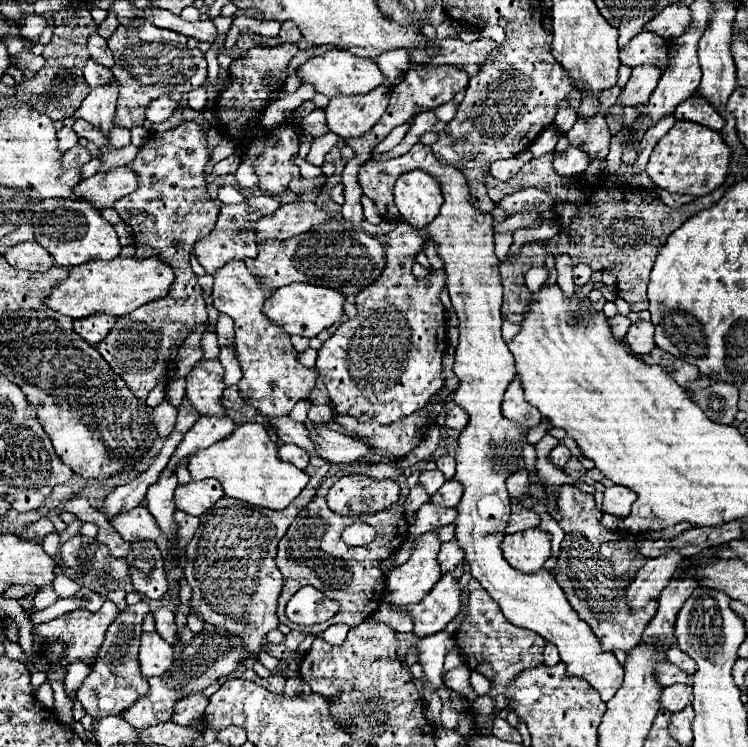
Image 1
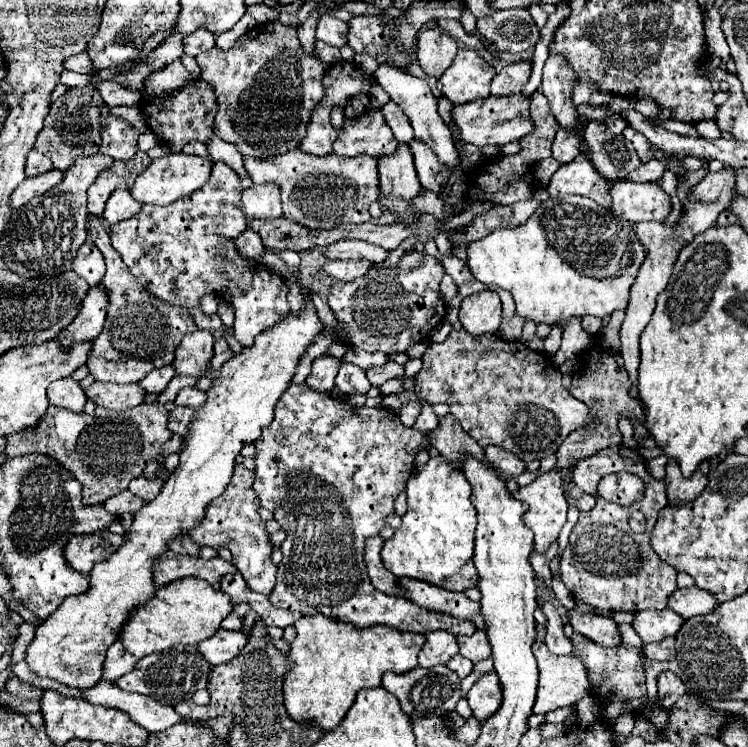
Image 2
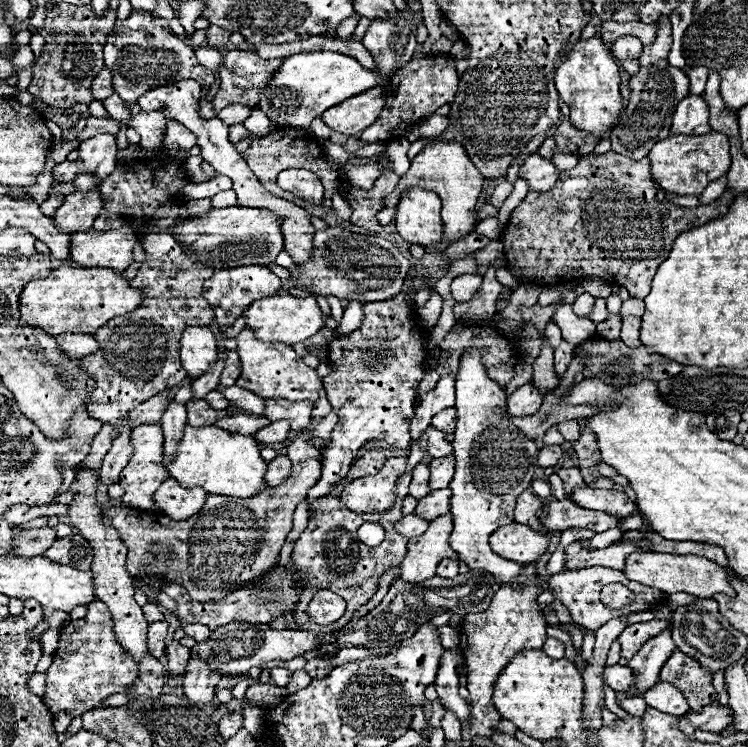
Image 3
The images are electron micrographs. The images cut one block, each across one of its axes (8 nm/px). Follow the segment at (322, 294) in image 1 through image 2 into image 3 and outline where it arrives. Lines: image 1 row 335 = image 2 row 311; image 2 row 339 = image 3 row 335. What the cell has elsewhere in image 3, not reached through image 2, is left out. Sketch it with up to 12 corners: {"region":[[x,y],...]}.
{"region":[[314,296],[254,300],[246,326],[260,340],[306,342],[324,326]]}

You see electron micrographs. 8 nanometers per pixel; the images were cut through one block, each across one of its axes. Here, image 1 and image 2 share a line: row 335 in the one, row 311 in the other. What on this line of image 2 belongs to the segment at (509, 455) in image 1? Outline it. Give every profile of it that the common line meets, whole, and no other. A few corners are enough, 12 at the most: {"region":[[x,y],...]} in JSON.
{"region":[[494,290],[466,296],[460,322],[472,336],[494,334],[502,302]]}

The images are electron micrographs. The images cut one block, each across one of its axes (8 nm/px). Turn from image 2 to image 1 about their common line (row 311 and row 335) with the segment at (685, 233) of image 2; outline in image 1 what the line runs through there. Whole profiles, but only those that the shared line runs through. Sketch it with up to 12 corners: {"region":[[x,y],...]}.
{"region":[[646,320],[630,326],[626,340],[636,354],[656,348],[654,324]]}

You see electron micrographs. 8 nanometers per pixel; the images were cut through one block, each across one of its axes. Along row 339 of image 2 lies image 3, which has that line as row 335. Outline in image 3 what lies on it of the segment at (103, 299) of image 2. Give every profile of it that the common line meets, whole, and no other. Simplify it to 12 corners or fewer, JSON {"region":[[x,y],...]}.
{"region":[[58,334],[64,352],[84,358],[98,350],[94,334]]}

